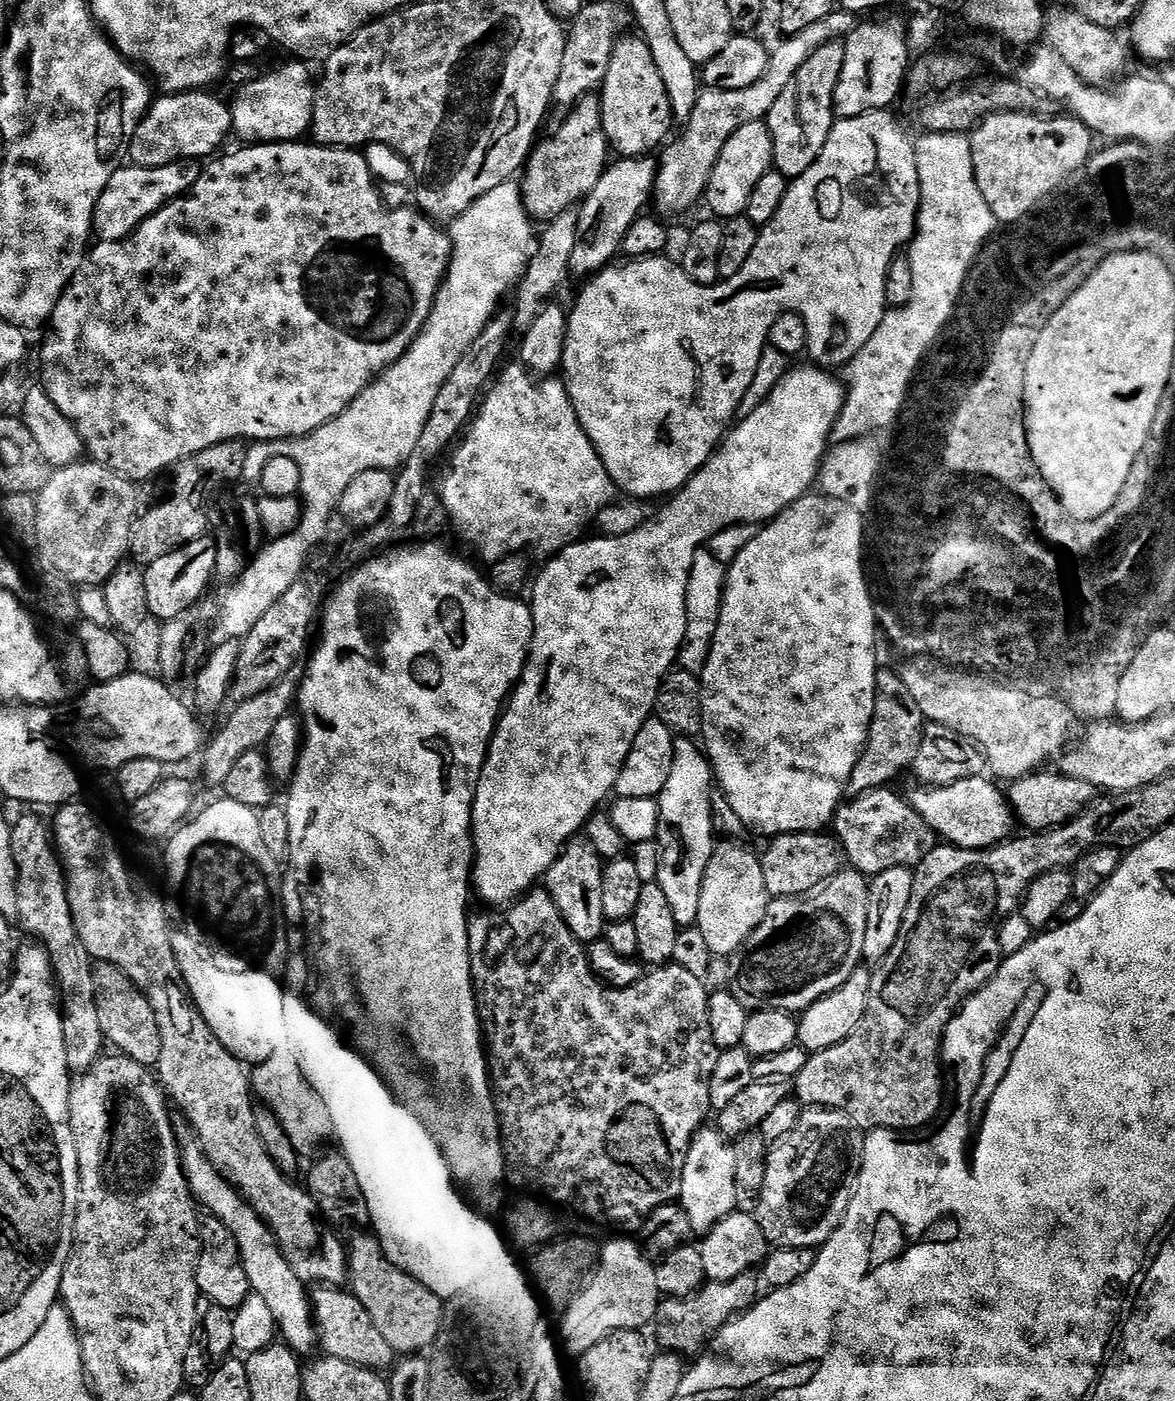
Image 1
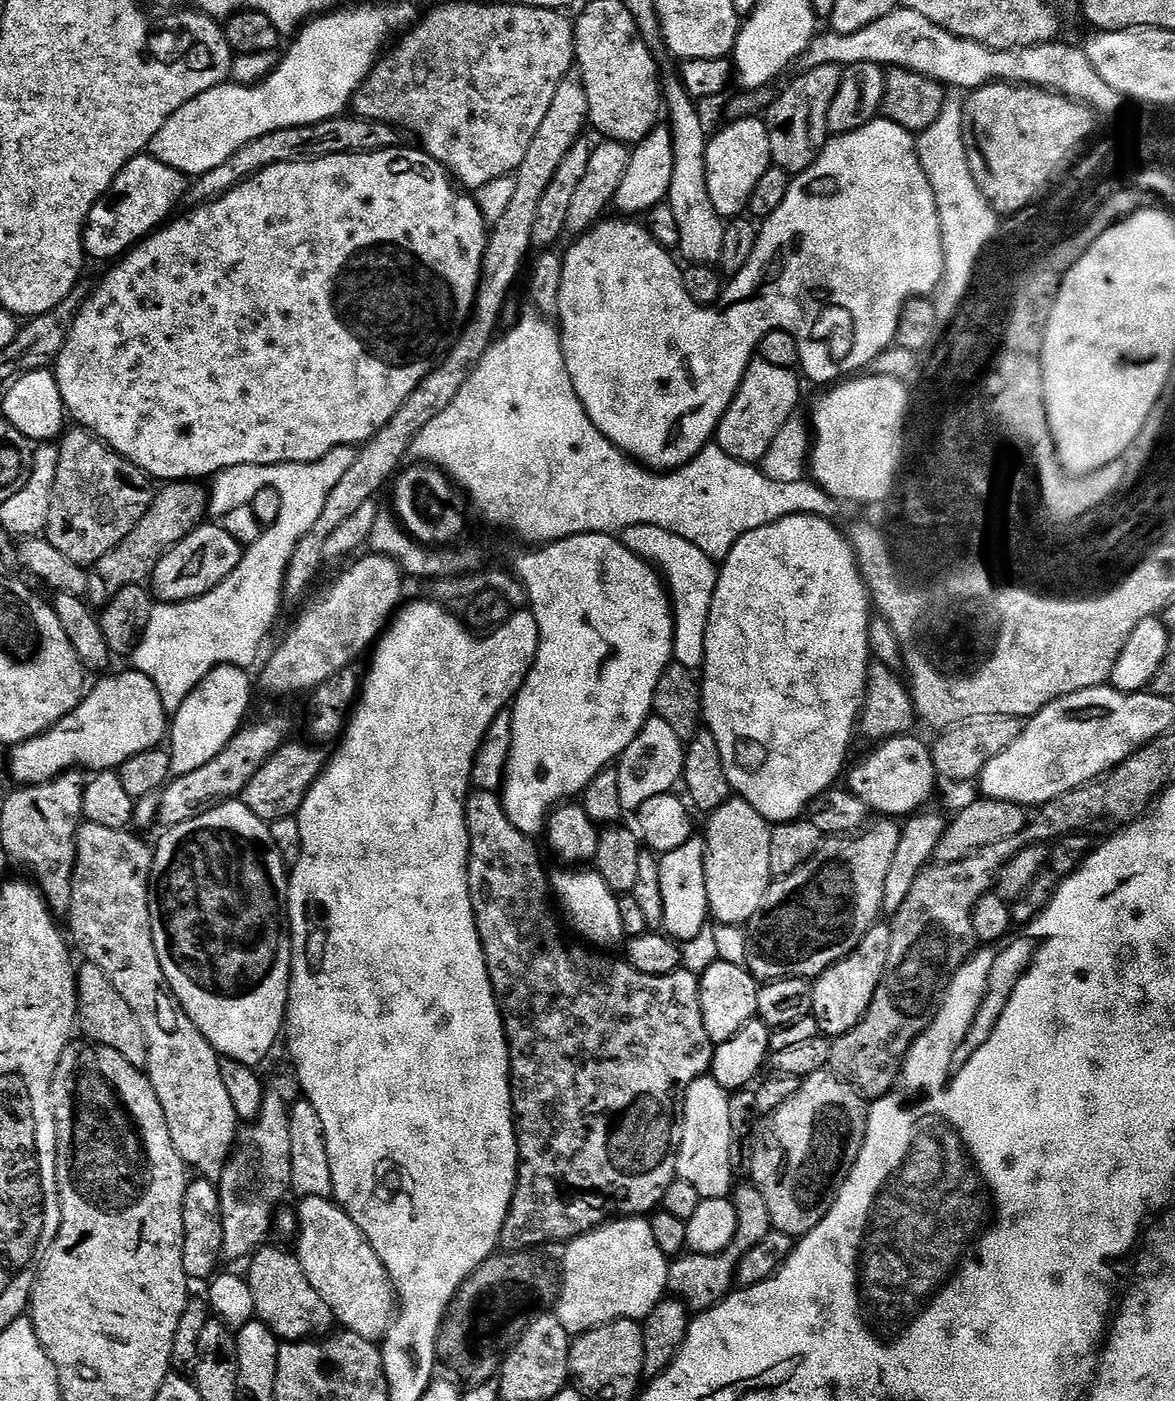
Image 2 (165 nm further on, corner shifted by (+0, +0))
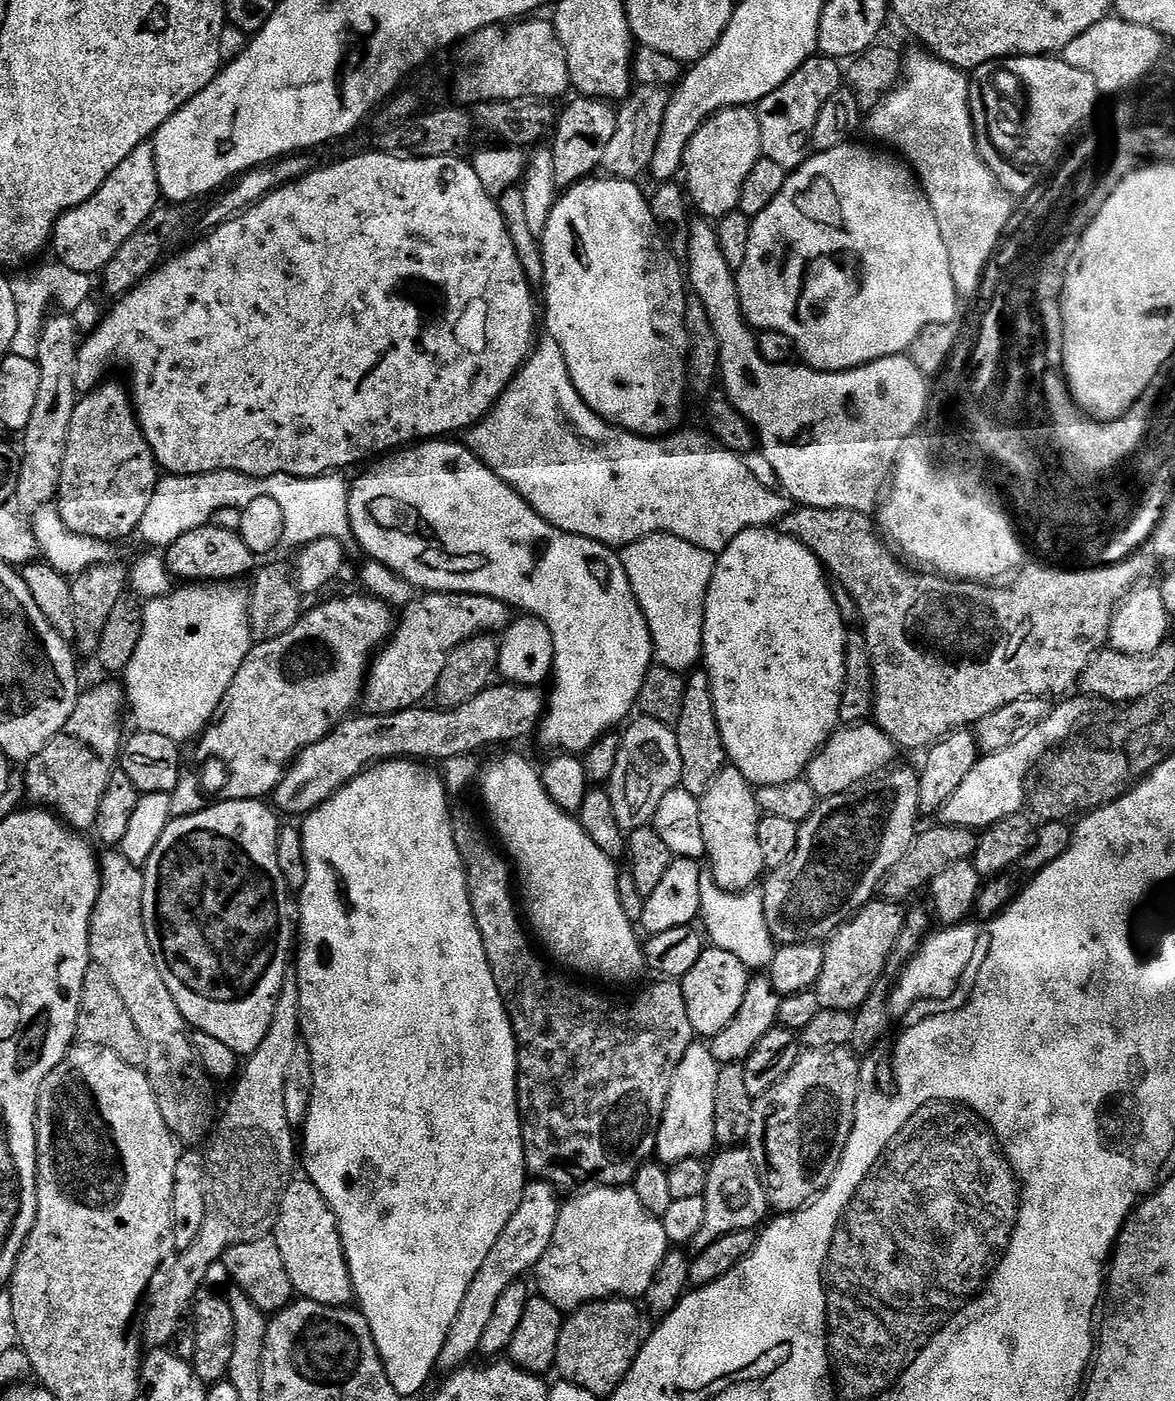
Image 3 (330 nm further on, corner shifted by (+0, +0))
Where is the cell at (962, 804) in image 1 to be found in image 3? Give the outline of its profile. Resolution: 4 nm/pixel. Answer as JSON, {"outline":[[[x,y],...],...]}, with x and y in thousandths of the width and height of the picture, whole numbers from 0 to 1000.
{"outline":[[[736,515],[716,519],[705,526],[705,529],[688,545],[688,560],[698,570],[722,565],[729,560],[751,551],[762,543],[759,542],[762,541],[763,537],[764,537],[764,532],[751,520],[746,519],[745,516]]]}

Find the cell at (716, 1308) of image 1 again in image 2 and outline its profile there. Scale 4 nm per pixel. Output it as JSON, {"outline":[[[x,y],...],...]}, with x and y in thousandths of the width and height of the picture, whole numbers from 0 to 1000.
{"outline":[[[634,844],[622,852],[623,860],[626,862],[627,875],[625,884],[620,889],[609,895],[588,895],[580,896],[573,899],[569,903],[568,921],[581,931],[586,931],[590,937],[595,938],[601,934],[606,934],[611,929],[616,927],[624,921],[626,904],[631,895],[638,892],[638,889],[643,889],[649,884],[652,884],[654,879],[658,879],[655,872],[655,865],[652,864],[652,858],[649,852],[643,849],[643,846]]]}

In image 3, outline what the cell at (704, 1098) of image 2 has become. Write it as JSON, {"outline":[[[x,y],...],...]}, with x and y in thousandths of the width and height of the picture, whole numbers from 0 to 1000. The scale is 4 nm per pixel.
{"outline":[[[599,744],[589,744],[582,754],[575,757],[572,774],[558,810],[557,825],[561,830],[571,832],[581,828],[599,827],[610,819],[608,809],[608,778],[611,775],[614,762],[605,747]]]}

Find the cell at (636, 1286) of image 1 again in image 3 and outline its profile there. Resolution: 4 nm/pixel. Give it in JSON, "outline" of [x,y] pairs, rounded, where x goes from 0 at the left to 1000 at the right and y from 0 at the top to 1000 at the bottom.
{"outline":[[[504,847],[491,850],[488,854],[490,854],[488,857],[481,856],[477,859],[471,884],[468,884],[465,895],[461,895],[456,901],[454,911],[460,916],[459,924],[481,938],[489,936],[496,931],[505,931],[506,928],[547,926],[550,921],[553,921],[553,915],[557,915],[560,904],[563,904],[563,898],[570,892],[564,870],[554,868],[550,861],[543,858],[543,852],[536,847]]]}

